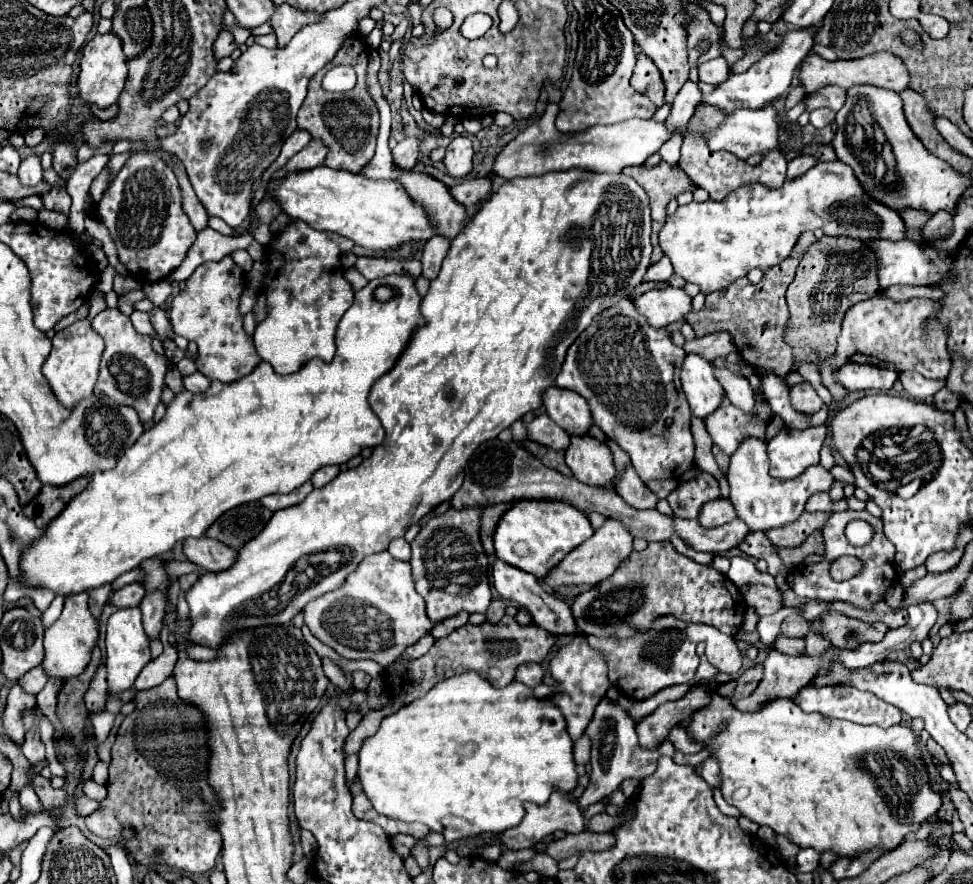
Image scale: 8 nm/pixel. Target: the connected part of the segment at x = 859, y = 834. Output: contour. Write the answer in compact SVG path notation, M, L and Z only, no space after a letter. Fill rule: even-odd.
M716 693L712 705L692 717L688 733L712 749L712 757L720 761L724 799L748 819L774 829L774 833L788 837L802 849L832 851L838 857L858 857L872 849L888 853L900 847L910 833L916 833L942 807L942 795L926 779L918 735L904 725L882 729L878 725L836 721L820 713L804 713L790 699L776 699L756 713L742 713ZM722 723L728 725L716 735ZM896 753L904 757L904 763L896 761Z

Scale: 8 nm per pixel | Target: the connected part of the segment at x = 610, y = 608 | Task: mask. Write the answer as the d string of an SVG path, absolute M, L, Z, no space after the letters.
M652 542L642 551L634 550L612 577L580 593L572 603L576 625L586 635L618 639L646 631L662 615L674 615L686 623L712 625L726 635L734 635L742 627L744 613L744 597L726 575L682 556L670 542Z

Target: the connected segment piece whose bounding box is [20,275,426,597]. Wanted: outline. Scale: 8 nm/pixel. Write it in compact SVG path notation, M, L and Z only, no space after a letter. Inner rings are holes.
M408 275L382 277L356 291L352 307L338 323L336 355L330 363L312 359L298 373L280 377L262 361L250 375L232 383L212 381L204 393L178 393L170 401L164 417L144 431L136 445L126 449L116 467L96 473L88 487L48 525L44 535L22 553L24 581L64 597L112 583L144 559L170 551L178 541L204 535L208 525L224 511L272 493L290 493L306 483L320 467L342 465L360 455L364 447L380 445L384 441L384 427L370 409L370 389L396 365L414 331L424 323L414 281ZM378 287L388 287L392 291L390 299L378 301Z

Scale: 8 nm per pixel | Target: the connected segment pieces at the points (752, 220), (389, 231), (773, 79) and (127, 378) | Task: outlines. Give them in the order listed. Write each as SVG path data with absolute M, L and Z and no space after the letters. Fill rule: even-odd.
M832 161L832 163L818 163L804 175L786 179L784 185L778 189L762 183L748 183L732 191L722 201L712 201L712 199L704 203L692 201L684 207L678 207L676 213L668 215L666 225L660 231L660 247L664 255L670 257L674 265L674 273L682 275L688 283L700 285L702 293L708 295L712 291L726 289L732 281L740 277L746 277L750 269L768 271L772 265L782 263L786 257L790 257L798 237L804 231L814 231L814 229L822 229L826 235L832 237L844 235L862 241L870 241L870 239L900 241L906 235L902 217L896 211L872 201L864 193L864 189L860 189L860 183L856 181L848 165L844 165L842 161Z
M320 167L320 169L310 169L308 173L294 173L292 177L284 177L284 181L270 181L268 191L276 193L282 211L288 213L290 217L300 219L318 231L332 231L342 237L348 237L356 245L366 247L370 251L386 253L398 249L402 243L428 241L434 235L438 235L424 207L416 203L408 193L404 193L406 189L394 179L368 179L364 175L352 175L352 173Z
M822 21L808 29L792 29L792 31L784 33L782 41L770 53L766 53L760 61L756 61L748 71L730 75L728 81L718 85L710 95L704 95L702 103L712 105L716 109L724 109L724 113L730 113L732 109L760 109L760 107L768 105L770 101L778 99L780 95L784 95L788 91L794 69L814 47L814 37L820 31L820 27L822 27Z
M104 309L102 313L98 313L92 319L92 327L106 343L106 349L102 353L102 363L100 363L100 375L94 385L94 393L132 405L138 411L142 423L152 421L154 409L160 401L164 375L166 375L166 359L154 353L152 337L140 335L132 327L130 317L120 313L118 309Z

